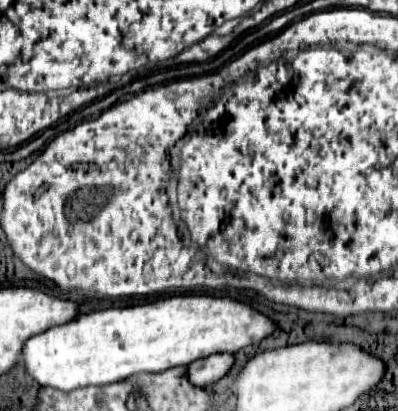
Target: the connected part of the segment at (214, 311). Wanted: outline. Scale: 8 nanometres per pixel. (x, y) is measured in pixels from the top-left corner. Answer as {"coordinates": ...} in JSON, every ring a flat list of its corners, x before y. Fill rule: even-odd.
{"coordinates":[[171,296,143,306,107,308,89,314,79,314,75,320,67,324,49,328,29,338,21,350,21,366,41,386,51,386,63,392,71,392,83,386,105,386,111,382,121,382,141,372,163,372,173,366,187,366,197,358,207,358,217,352,233,354,249,344,261,342,271,332,273,332,273,322,267,316,231,298]]}

